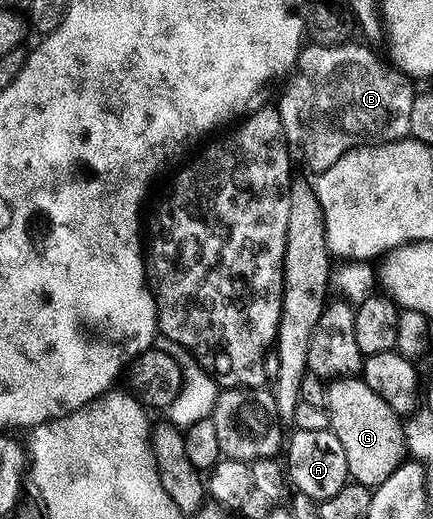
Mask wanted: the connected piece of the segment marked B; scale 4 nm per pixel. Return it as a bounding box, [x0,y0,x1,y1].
[275,42,415,173]

